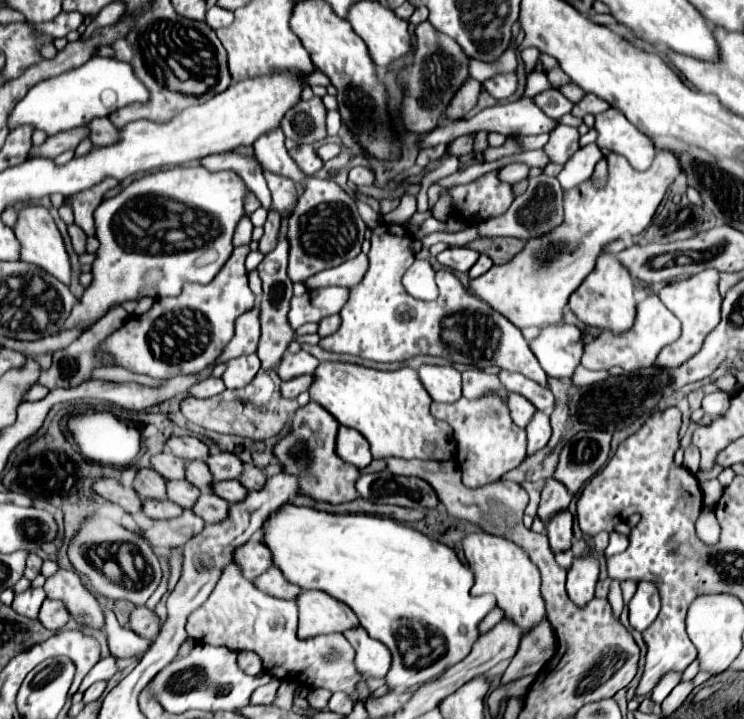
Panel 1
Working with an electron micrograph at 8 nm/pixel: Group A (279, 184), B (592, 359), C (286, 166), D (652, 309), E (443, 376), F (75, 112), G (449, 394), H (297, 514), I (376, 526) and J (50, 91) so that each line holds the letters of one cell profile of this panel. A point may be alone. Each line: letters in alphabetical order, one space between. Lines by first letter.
A
B D
C
E G
F J
H I

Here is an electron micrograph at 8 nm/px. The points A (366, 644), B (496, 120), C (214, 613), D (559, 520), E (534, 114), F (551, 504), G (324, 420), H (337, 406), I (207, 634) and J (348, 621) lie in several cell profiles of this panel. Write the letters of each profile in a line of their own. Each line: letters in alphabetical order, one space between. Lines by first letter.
A
B E
C I
D
F
G
H
J

